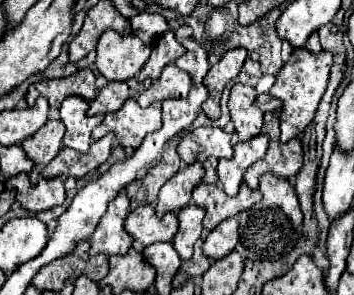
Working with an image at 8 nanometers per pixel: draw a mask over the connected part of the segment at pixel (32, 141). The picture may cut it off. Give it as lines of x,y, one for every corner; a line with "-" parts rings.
47,121
35,135
27,137
27,139
21,143
21,147
23,147
25,153
27,153
27,157
35,163
33,171
29,173
31,185
37,183
37,179
39,179
39,175
41,175
41,169
43,169
51,159
55,159
55,155
59,153
63,133
65,133
63,121

